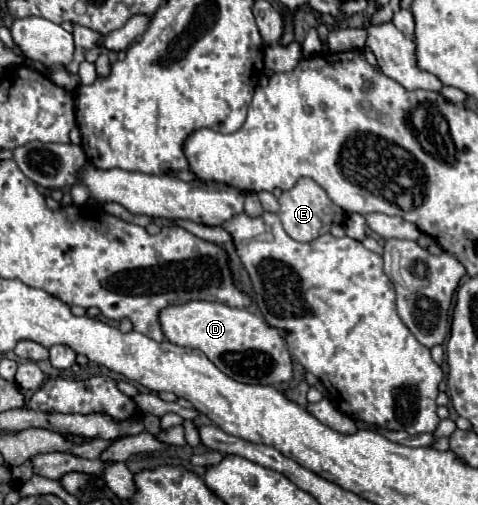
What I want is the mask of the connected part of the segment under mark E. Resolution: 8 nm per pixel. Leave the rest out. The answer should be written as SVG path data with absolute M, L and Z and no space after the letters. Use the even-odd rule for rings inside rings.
M301 178L291 190L285 190L279 198L279 206L279 218L285 232L297 242L313 242L317 236L327 234L333 224L343 224L347 216L339 206L329 200L327 192L311 178Z

